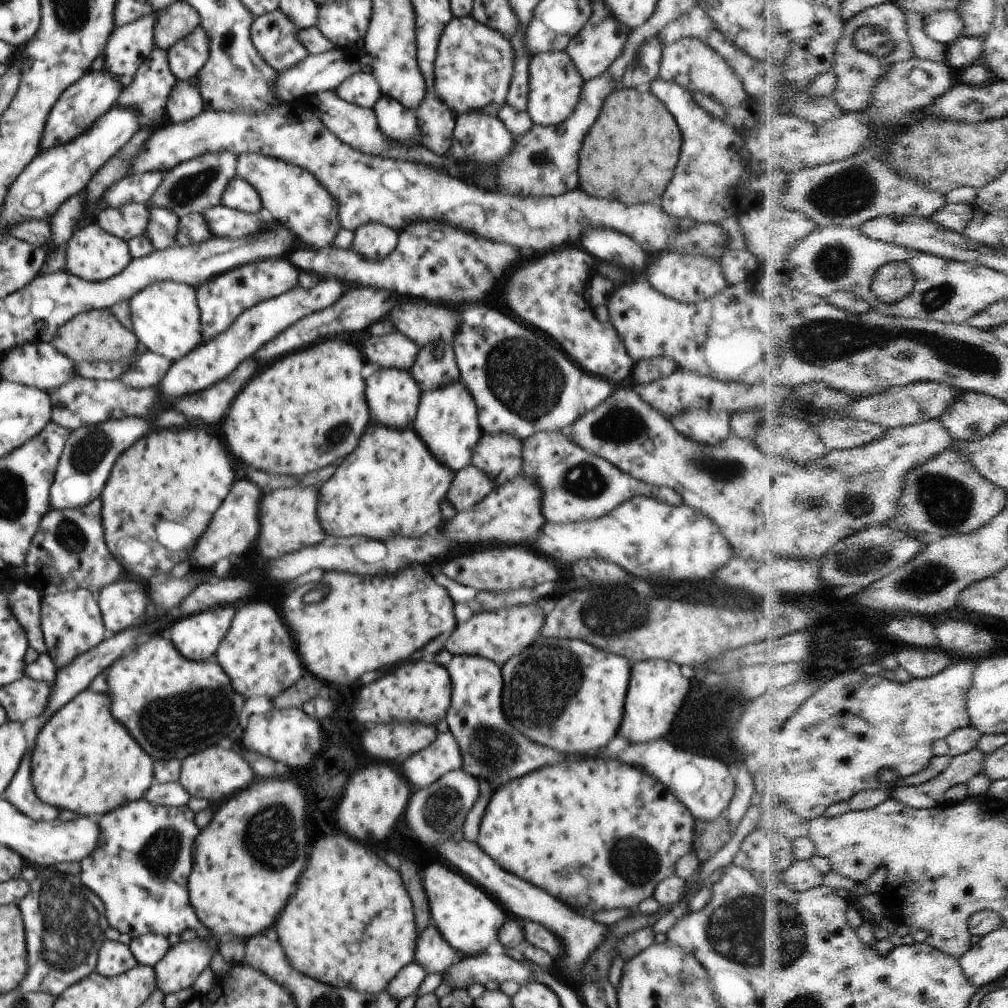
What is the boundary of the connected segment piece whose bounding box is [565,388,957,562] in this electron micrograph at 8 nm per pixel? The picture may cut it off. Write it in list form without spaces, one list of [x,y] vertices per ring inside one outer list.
[[[620,388],[616,390],[612,396],[609,396],[602,404],[593,408],[590,412],[584,413],[572,423],[568,430],[565,432],[567,437],[581,446],[584,450],[602,457],[607,460],[611,465],[617,466],[622,472],[630,474],[631,477],[638,479],[643,484],[648,486],[670,487],[680,495],[684,504],[690,508],[704,513],[716,526],[720,529],[722,536],[732,544],[732,550],[736,552],[736,556],[744,558],[744,560],[766,560],[777,561],[780,559],[800,559],[801,561],[815,562],[821,559],[831,548],[834,548],[838,543],[844,539],[855,535],[857,532],[866,531],[872,527],[884,526],[891,523],[892,519],[899,518],[900,503],[903,500],[904,491],[906,491],[907,476],[919,467],[921,464],[931,461],[935,456],[942,455],[947,448],[952,447],[957,442],[957,437],[952,434],[952,431],[945,425],[942,419],[932,419],[924,421],[922,424],[901,425],[900,428],[888,429],[887,435],[883,439],[876,442],[858,447],[855,449],[844,449],[836,453],[826,455],[818,464],[810,465],[805,468],[804,465],[792,462],[780,462],[780,460],[768,460],[768,462],[760,462],[760,449],[752,440],[741,439],[732,434],[719,445],[703,445],[699,442],[690,440],[687,436],[680,434],[671,423],[671,420],[660,414],[656,409],[653,409],[637,392],[634,388]]]

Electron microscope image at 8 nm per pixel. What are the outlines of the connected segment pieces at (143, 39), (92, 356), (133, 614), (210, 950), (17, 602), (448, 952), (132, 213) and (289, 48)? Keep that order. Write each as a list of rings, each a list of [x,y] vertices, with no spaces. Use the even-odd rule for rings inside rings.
[[[156,13],[144,15],[132,23],[116,27],[108,39],[103,52],[103,68],[123,87],[133,83],[136,71],[155,47],[156,19]]]
[[[94,309],[81,312],[60,327],[60,332],[52,338],[52,346],[74,363],[114,362],[131,357],[139,348],[139,340],[133,331],[123,324],[109,309]]]
[[[120,578],[114,584],[104,587],[97,596],[103,623],[110,636],[122,632],[144,618],[148,598],[142,586]]]
[[[211,936],[210,941],[196,938],[191,942],[176,943],[171,946],[168,952],[162,957],[160,962],[154,966],[155,972],[155,985],[158,990],[162,991],[165,995],[170,993],[177,993],[178,991],[191,988],[196,982],[197,976],[207,967],[210,966],[209,962],[213,954],[219,950],[219,943],[216,942]]]
[[[25,580],[16,582],[8,596],[13,615],[26,629],[29,646],[42,654],[48,652],[40,622],[42,596]]]
[[[430,920],[429,925],[419,934],[415,946],[415,961],[427,972],[441,975],[451,964],[460,959]]]
[[[130,203],[103,211],[98,209],[95,220],[106,232],[129,241],[146,234],[149,210],[145,204]]]
[[[280,9],[271,12],[262,12],[255,17],[251,24],[251,39],[258,54],[278,73],[283,73],[304,60],[309,52],[307,48],[296,40],[297,32],[301,31],[289,17]]]

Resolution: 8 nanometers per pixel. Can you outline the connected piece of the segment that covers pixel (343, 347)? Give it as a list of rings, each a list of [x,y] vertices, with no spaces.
[[[324,340],[316,346],[292,352],[282,360],[276,360],[272,366],[254,376],[232,402],[222,424],[230,452],[256,470],[292,476],[316,472],[336,462],[338,458],[346,458],[358,446],[358,440],[371,420],[364,398],[366,386],[360,376],[364,362],[366,360],[362,360],[358,348],[340,340]]]

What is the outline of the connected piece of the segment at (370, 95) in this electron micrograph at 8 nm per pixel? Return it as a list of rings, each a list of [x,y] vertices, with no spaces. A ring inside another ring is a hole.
[[[362,70],[343,80],[334,92],[346,102],[371,109],[382,95],[376,79]]]

